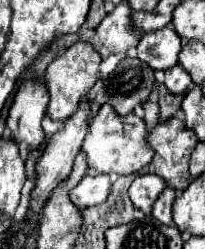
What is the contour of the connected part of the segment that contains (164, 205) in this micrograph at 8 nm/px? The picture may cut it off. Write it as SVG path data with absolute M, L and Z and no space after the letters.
M165 189L161 193L161 197L157 197L153 209L151 209L151 215L161 221L163 225L173 225L173 217L171 217L171 207L173 207L173 201L175 201L175 189Z

